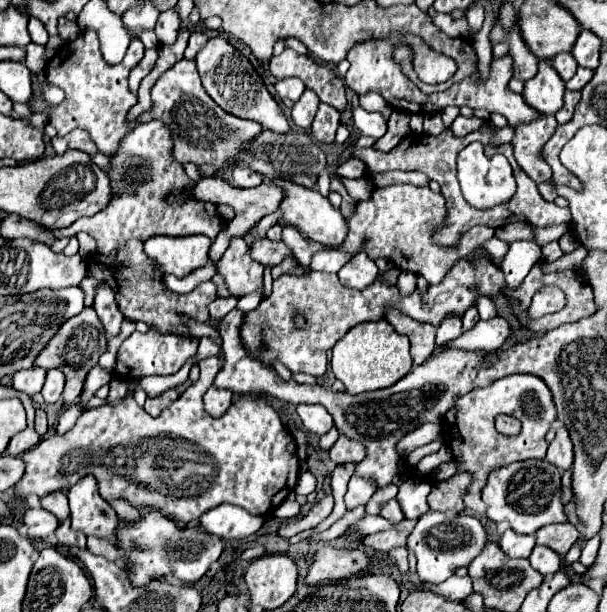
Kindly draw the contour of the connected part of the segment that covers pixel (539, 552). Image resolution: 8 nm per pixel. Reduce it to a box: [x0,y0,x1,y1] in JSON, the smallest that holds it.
[528,546,560,576]

